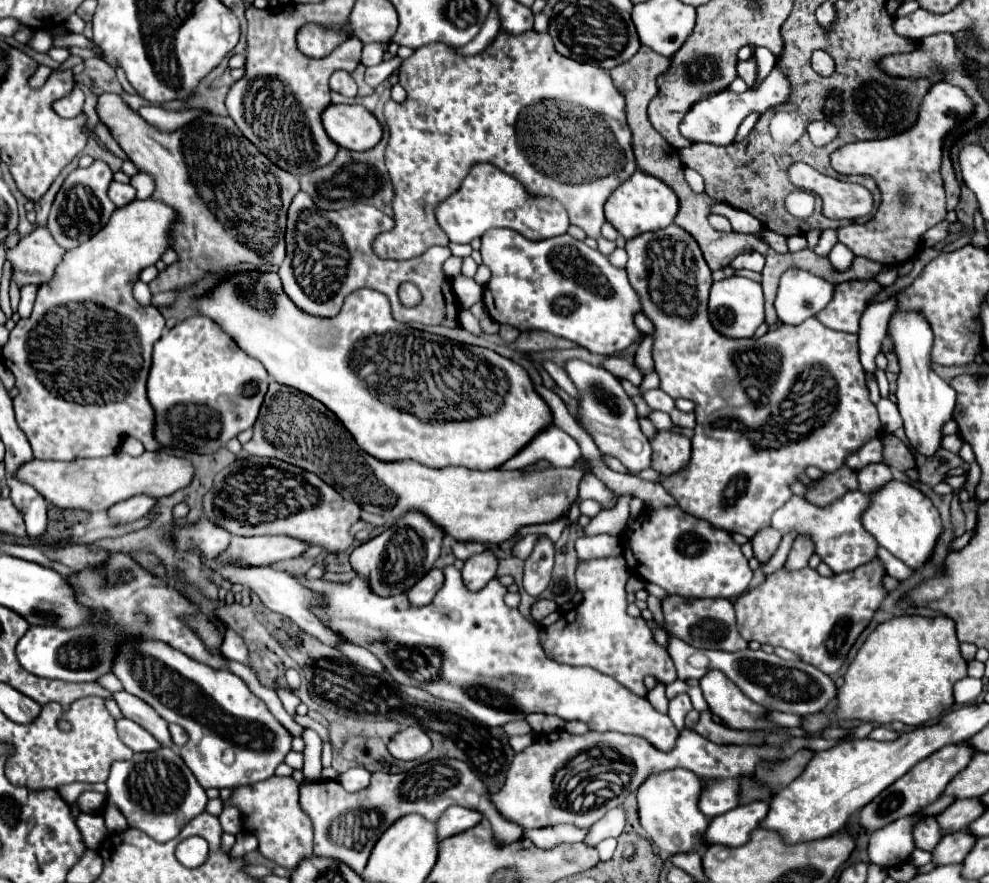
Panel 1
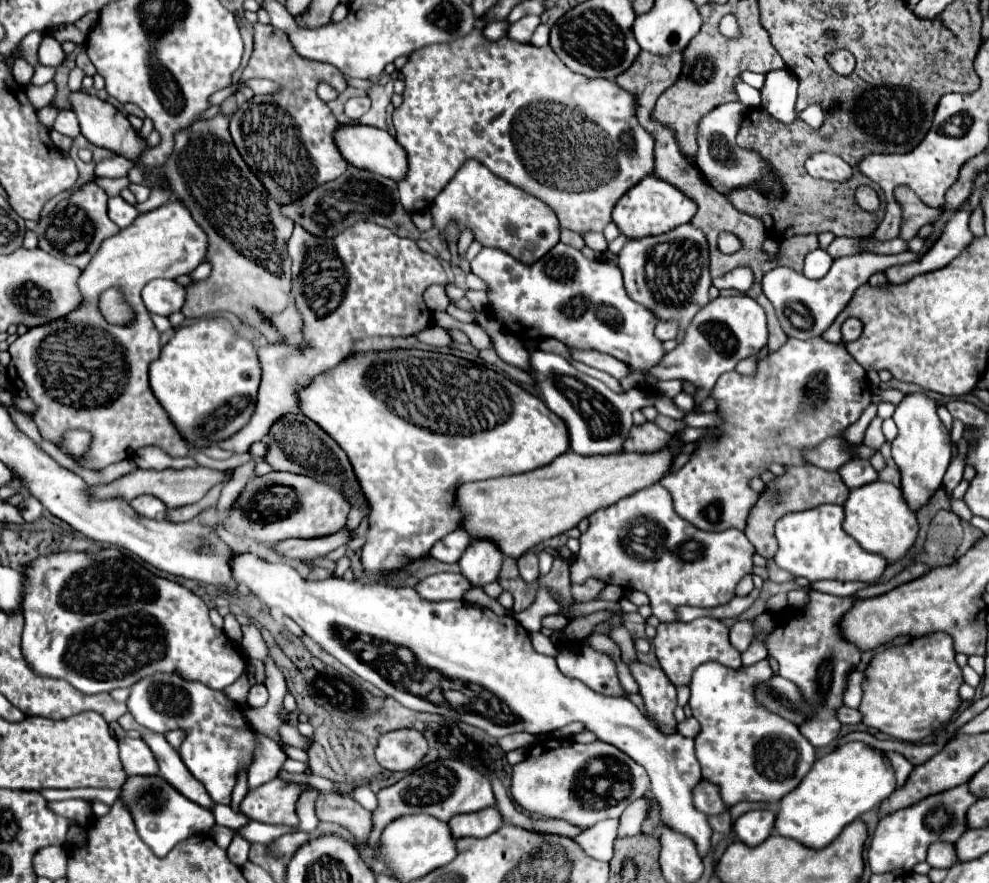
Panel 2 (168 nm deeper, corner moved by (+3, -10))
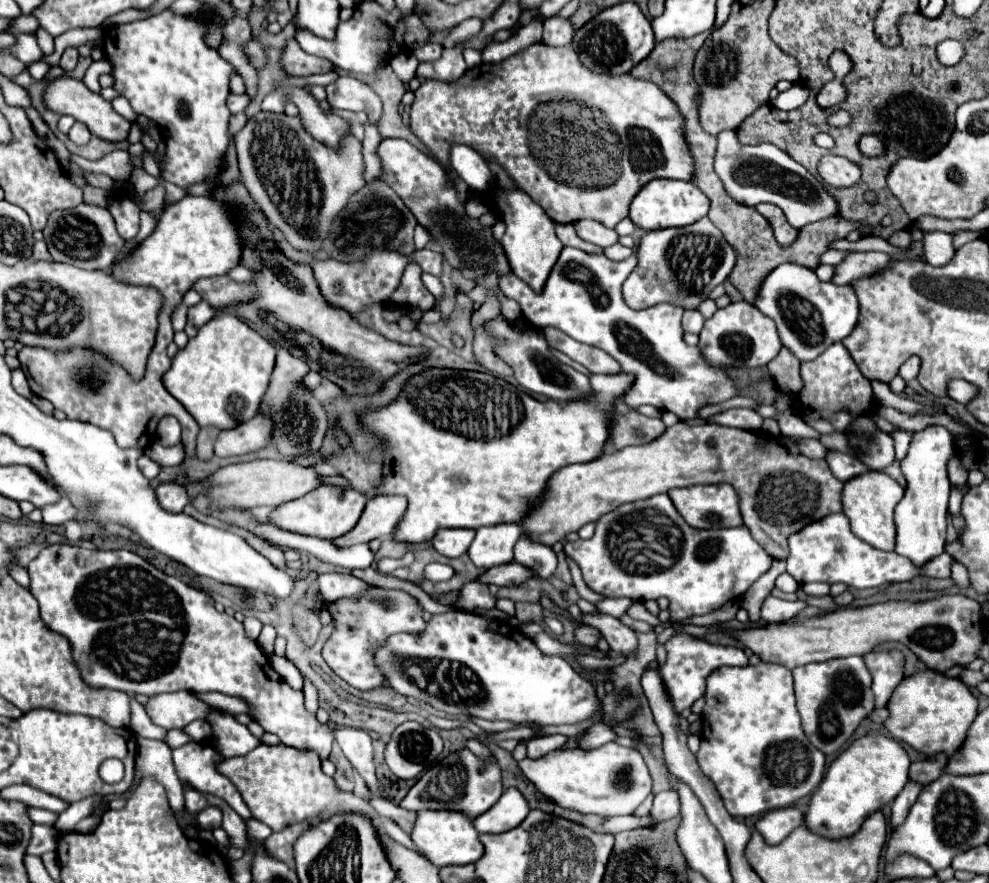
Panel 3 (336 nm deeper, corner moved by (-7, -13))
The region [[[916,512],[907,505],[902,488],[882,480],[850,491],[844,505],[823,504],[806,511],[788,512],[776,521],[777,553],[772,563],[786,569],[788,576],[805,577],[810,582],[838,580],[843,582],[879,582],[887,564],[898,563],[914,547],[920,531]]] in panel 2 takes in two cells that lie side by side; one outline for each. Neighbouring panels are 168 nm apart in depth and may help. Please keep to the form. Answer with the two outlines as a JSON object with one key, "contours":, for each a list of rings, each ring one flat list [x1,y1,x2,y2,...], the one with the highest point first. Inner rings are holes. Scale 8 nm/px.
{"contours":[[[882,480,850,491,844,502,845,519,842,528,851,535,868,554,875,554,887,561,898,563,914,547,920,531,916,512,907,505,902,488]],[[823,504,806,511,788,512,776,521,777,553,772,563,786,569,788,576,805,577,810,582,838,580,843,582,879,582,887,561,875,554,868,554,860,544,842,528,844,506]]]}

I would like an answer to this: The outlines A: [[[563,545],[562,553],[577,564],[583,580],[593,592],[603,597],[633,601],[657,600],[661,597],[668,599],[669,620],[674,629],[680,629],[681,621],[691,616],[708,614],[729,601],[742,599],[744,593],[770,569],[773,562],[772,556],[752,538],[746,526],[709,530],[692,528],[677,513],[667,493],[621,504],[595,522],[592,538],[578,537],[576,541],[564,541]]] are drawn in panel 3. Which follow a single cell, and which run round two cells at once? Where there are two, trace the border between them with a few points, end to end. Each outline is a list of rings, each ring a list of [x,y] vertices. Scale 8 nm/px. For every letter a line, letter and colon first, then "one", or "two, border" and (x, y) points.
A: one

